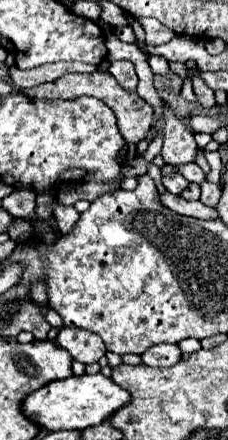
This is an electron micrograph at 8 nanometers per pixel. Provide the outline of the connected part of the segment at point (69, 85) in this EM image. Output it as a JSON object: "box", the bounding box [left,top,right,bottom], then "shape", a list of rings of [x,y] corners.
{"box":[22,72,152,144],"shape":[[[92,72],[92,74],[64,74],[62,78],[54,80],[54,82],[46,82],[42,86],[34,86],[30,90],[22,90],[26,96],[30,98],[62,98],[62,100],[72,100],[72,98],[78,98],[78,96],[94,96],[94,98],[100,98],[104,100],[112,112],[116,114],[118,118],[118,128],[120,128],[120,134],[124,136],[124,140],[128,144],[138,144],[142,142],[148,132],[150,132],[150,126],[152,126],[152,106],[146,104],[138,94],[130,94],[126,92],[112,74],[108,72]]]}

